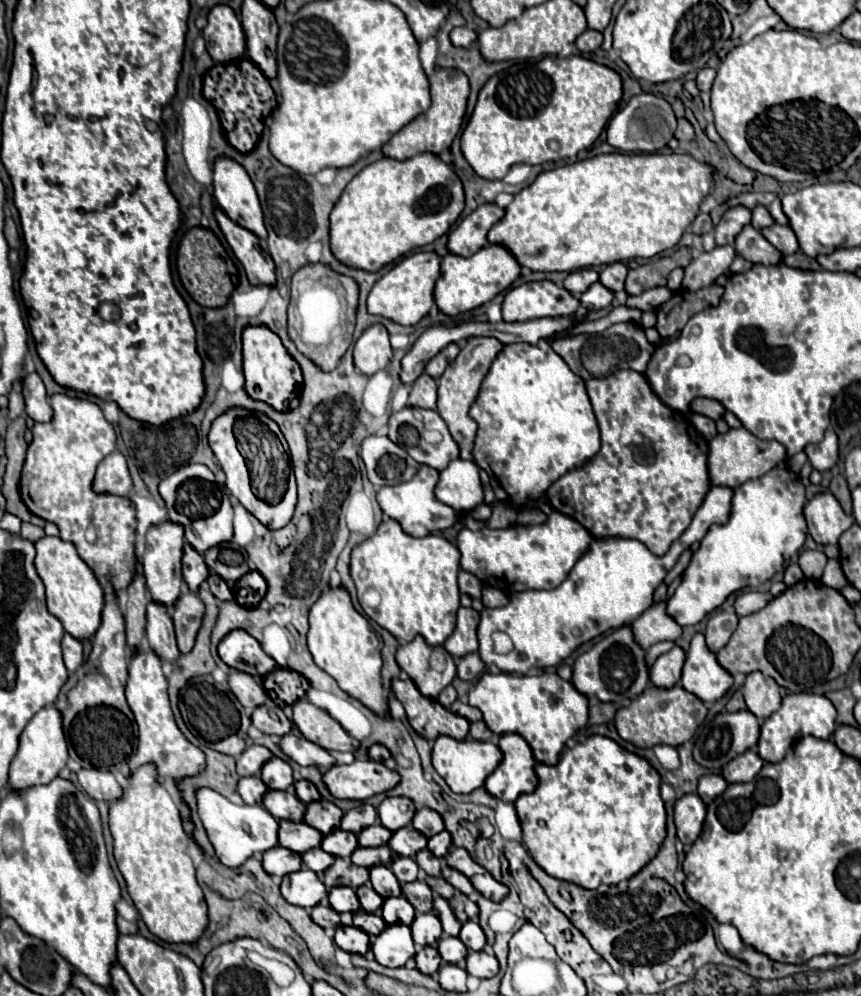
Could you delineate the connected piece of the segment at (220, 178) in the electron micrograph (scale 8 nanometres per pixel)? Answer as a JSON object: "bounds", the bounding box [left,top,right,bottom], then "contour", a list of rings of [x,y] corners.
{"bounds":[213,158,267,240],"contour":[[[217,158],[213,166],[213,186],[217,206],[239,226],[253,232],[257,238],[267,240],[263,210],[257,190],[249,174],[231,158]]]}

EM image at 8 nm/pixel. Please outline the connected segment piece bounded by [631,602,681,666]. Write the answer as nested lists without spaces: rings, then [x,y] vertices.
[[[661,602],[649,606],[633,624],[633,632],[637,632],[637,640],[641,640],[643,648],[649,656],[649,666],[665,652],[669,652],[675,642],[663,642],[663,640],[677,640],[681,636],[681,626],[665,612],[661,610]]]

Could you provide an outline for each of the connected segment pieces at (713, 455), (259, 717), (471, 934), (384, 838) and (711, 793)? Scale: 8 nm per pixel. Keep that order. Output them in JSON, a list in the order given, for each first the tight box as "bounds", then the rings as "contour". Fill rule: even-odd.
[{"bounds":[709,428,787,488],"contour":[[[731,428],[725,434],[717,434],[709,442],[709,476],[711,482],[717,486],[737,488],[747,480],[761,478],[765,472],[769,472],[769,468],[781,464],[785,458],[787,458],[787,450],[781,442],[761,440],[745,428]]]},{"bounds":[251,702,293,736],"contour":[[[273,702],[263,704],[261,708],[255,708],[251,720],[253,720],[255,728],[259,728],[265,734],[273,734],[273,736],[285,736],[293,730],[293,722]]]},{"bounds":[459,920,487,950],"contour":[[[467,920],[461,928],[461,934],[459,938],[463,940],[463,944],[469,948],[469,950],[483,950],[487,946],[487,936],[485,932],[481,930],[481,926],[473,920]]]},{"bounds":[357,822,393,848],"contour":[[[377,822],[377,824],[361,830],[357,838],[359,838],[359,846],[363,846],[363,848],[377,848],[377,846],[389,844],[391,836],[393,836],[393,832],[387,830],[381,822]]]},{"bounds":[699,774,727,804],"contour":[[[705,774],[699,780],[699,796],[705,804],[711,804],[715,800],[715,796],[719,796],[723,790],[727,788],[727,782],[723,776],[719,774]]]}]

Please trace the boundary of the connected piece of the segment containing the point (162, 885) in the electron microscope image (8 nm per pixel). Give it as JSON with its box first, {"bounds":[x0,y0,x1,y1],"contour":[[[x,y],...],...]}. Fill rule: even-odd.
{"bounds":[109,764,209,944],"contour":[[[143,764],[137,768],[131,778],[129,786],[125,788],[121,800],[113,802],[109,808],[109,828],[115,838],[115,860],[117,866],[127,882],[127,890],[131,900],[135,902],[141,920],[147,924],[147,928],[163,942],[169,944],[197,944],[209,926],[207,916],[207,904],[201,892],[201,886],[195,878],[195,866],[187,852],[189,838],[183,830],[179,808],[175,800],[169,796],[169,792],[163,788],[163,784],[157,780],[153,764]]]}

